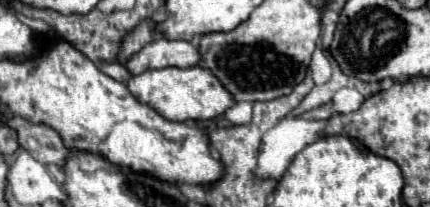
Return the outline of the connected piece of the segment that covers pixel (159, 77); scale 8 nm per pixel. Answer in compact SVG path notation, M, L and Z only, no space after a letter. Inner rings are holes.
M200 67L152 69L130 77L126 85L140 103L150 105L158 115L162 115L168 121L208 121L220 117L228 107L236 103L232 95L228 95L228 91L220 87L220 81L210 71L204 71Z

